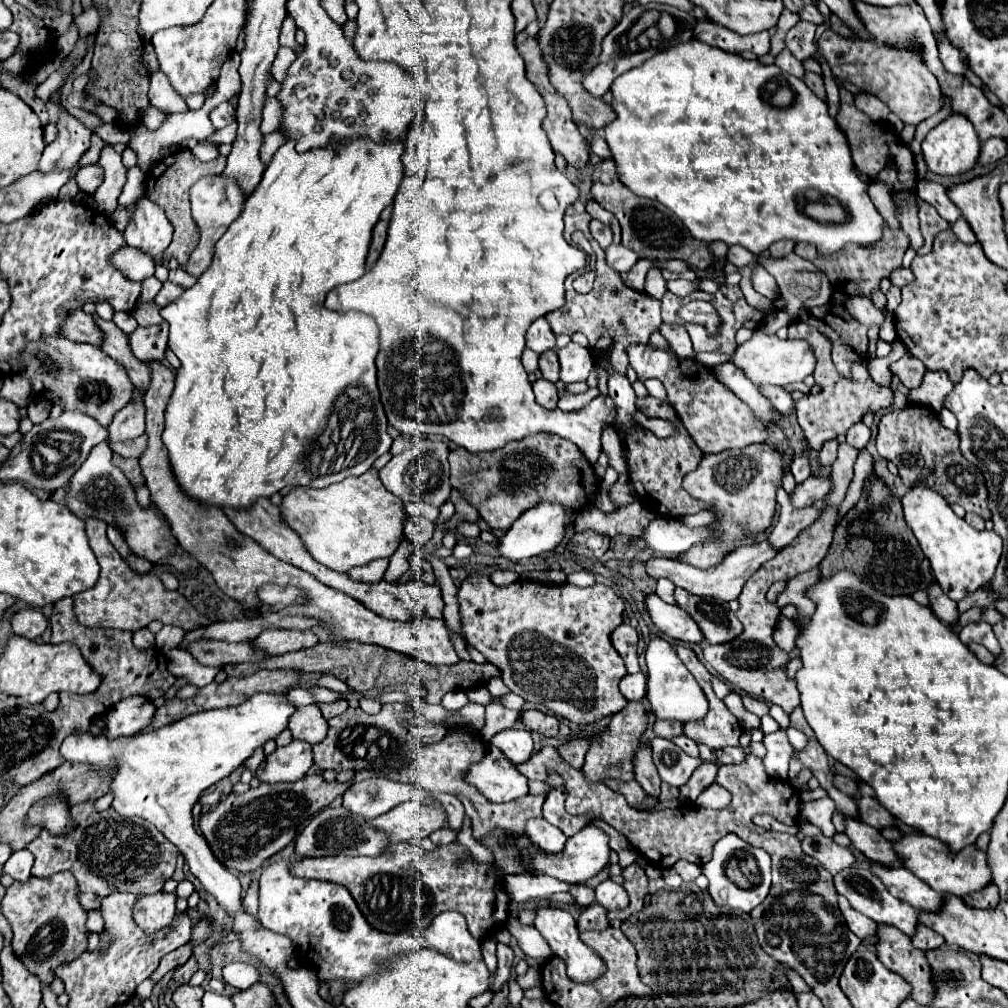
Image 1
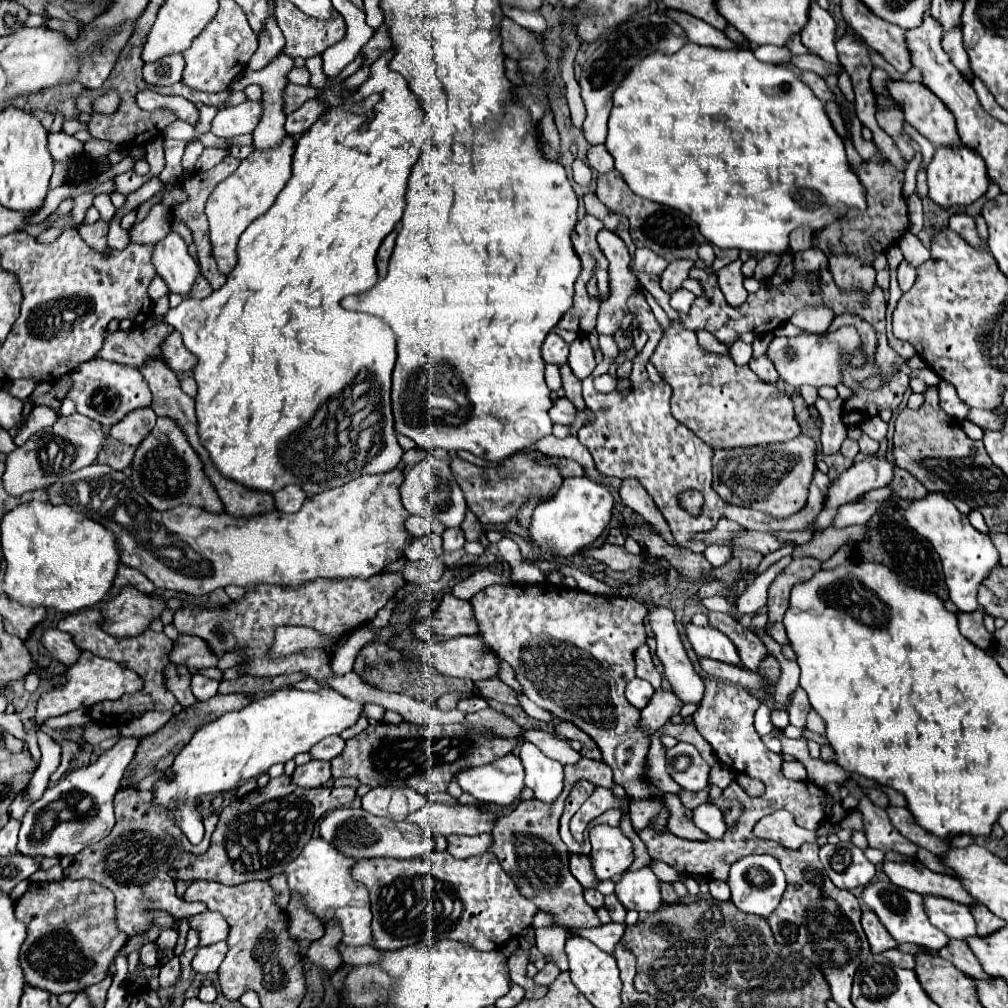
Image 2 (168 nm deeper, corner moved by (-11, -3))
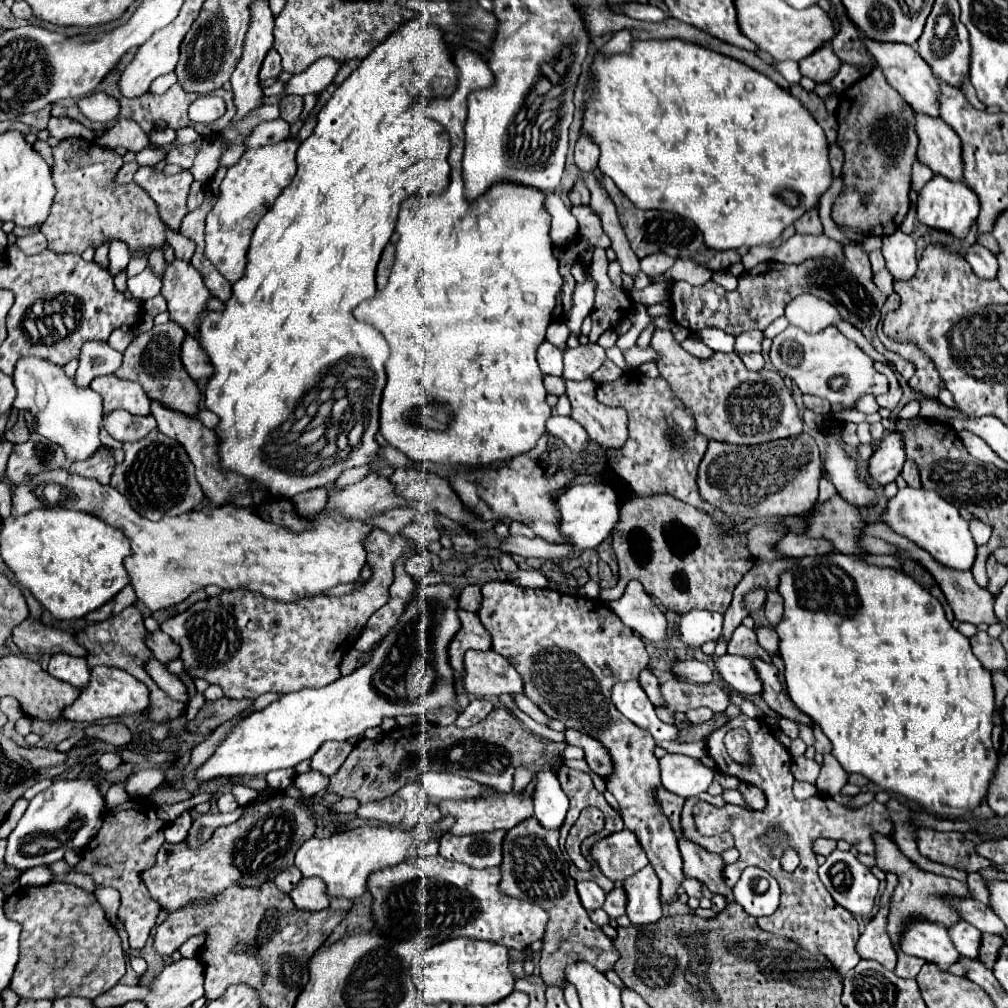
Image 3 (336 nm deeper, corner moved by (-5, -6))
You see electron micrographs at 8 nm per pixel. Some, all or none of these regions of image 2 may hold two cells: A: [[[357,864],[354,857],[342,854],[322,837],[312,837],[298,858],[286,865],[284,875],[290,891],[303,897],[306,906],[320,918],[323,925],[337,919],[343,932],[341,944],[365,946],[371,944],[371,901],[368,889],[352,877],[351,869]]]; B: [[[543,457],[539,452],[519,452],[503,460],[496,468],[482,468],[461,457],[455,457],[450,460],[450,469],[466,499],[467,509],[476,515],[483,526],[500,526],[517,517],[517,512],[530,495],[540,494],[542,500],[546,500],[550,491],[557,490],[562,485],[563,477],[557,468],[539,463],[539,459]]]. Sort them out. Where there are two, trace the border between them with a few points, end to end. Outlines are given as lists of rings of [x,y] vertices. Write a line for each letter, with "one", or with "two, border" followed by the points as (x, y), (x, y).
A: one
B: one

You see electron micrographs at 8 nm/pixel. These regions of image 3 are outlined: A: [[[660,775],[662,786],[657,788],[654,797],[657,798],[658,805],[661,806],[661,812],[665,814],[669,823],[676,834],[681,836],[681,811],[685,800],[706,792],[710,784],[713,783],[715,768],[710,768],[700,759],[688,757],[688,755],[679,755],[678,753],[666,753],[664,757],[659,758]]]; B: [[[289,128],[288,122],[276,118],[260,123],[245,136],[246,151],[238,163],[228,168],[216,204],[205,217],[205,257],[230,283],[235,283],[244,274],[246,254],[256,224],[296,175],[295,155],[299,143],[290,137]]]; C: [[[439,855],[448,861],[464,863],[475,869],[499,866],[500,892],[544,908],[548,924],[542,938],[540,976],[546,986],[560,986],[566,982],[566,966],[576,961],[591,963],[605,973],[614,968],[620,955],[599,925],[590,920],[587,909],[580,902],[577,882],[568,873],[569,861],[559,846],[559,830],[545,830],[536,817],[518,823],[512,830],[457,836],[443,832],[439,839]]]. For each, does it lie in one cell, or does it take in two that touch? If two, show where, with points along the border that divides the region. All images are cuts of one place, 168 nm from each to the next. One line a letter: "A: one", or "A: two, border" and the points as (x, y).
A: two, border (662, 787), (674, 793), (685, 799)
B: two, border (290, 137), (268, 144), (246, 150)
C: two, border (506, 830), (502, 837), (502, 854), (499, 865)

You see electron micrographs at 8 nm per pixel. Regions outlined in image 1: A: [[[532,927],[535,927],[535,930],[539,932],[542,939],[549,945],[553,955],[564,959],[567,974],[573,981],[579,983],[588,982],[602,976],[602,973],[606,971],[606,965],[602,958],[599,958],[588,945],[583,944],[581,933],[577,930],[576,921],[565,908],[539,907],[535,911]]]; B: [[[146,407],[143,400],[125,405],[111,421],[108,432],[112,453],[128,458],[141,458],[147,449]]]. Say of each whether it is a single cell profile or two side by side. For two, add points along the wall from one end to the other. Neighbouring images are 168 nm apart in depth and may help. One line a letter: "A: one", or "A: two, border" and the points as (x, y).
A: one
B: two, border (145, 432), (142, 432), (135, 438), (110, 442)

